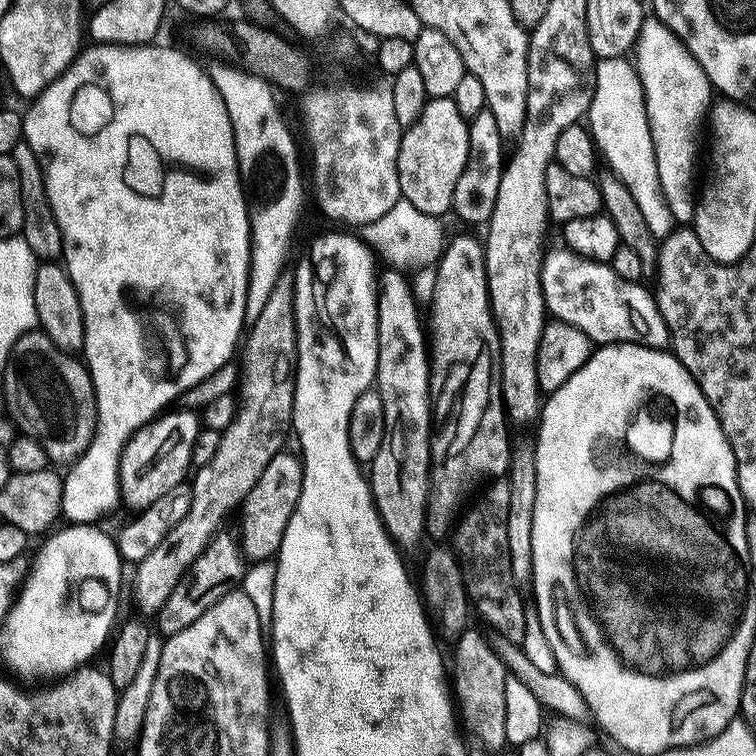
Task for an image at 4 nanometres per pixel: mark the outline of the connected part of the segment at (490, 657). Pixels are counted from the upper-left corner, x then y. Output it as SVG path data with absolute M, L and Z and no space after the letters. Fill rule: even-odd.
M465 630L459 633L457 637L457 644L456 644L456 684L454 680L454 688L460 691L460 698L464 702L465 706L469 708L468 712L468 720L472 723L472 728L477 739L480 739L485 748L489 750L495 750L495 748L505 747L508 744L508 739L506 738L506 682L508 681L508 677L510 675L508 668L504 665L504 660L500 657L500 653L496 651L493 641L490 639L487 640L486 637L483 636L480 632L472 632L473 630Z

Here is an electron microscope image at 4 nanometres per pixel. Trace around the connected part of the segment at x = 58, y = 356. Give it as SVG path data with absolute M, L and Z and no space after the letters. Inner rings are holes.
M33 330L16 339L2 376L7 415L17 429L39 442L53 465L73 464L96 432L96 391L85 361L56 348L45 332Z

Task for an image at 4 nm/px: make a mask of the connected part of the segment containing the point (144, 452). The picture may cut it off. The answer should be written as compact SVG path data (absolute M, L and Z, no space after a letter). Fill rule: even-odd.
M168 410L159 418L146 424L128 439L128 444L124 447L124 453L120 455L120 500L128 503L132 510L148 508L162 494L170 494L170 490L181 487L185 483L184 475L189 475L192 468L192 451L194 444L200 434L202 420L195 411Z

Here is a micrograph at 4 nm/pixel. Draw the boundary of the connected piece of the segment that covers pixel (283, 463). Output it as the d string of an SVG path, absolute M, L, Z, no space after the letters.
M281 450L278 454L274 454L274 458L270 458L270 466L262 470L258 482L242 502L242 507L244 506L242 550L247 557L256 562L275 557L279 553L280 543L286 534L286 526L302 494L304 462L295 451L294 453L288 451Z

